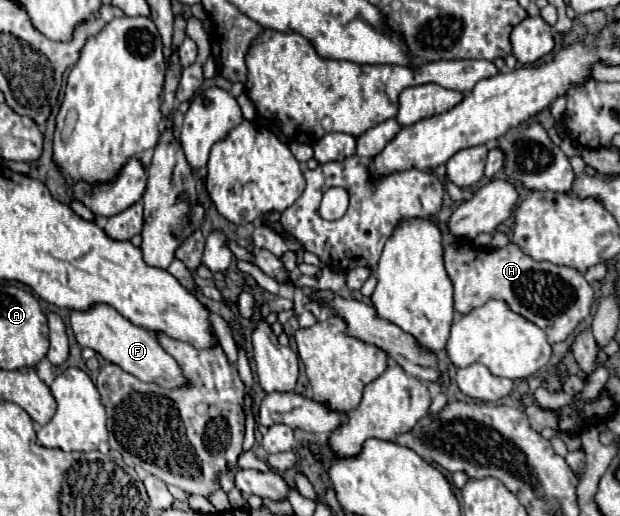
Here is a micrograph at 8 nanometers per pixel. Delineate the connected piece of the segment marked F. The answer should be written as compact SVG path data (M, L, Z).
M95 305L91 311L73 311L71 313L71 329L81 347L89 347L97 351L103 359L119 365L123 371L135 375L141 381L157 383L165 389L177 389L187 385L187 377L177 361L159 345L157 337L143 327L135 327L129 319L117 313L111 305Z

